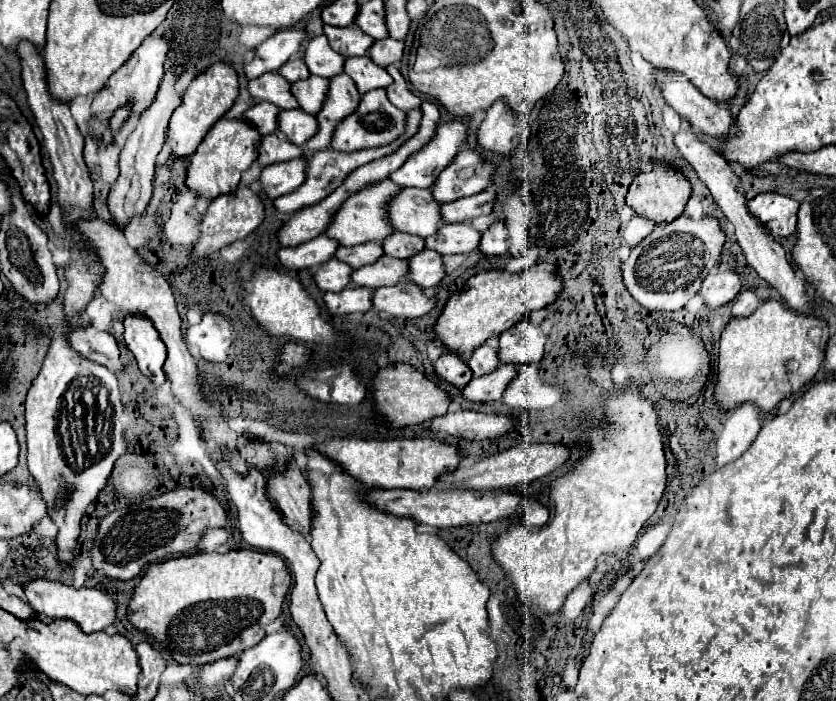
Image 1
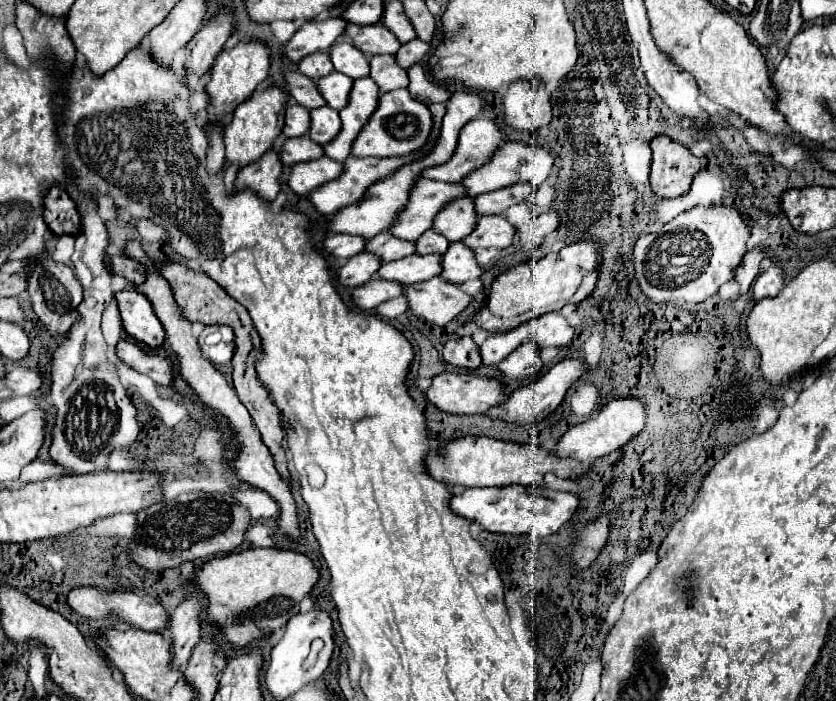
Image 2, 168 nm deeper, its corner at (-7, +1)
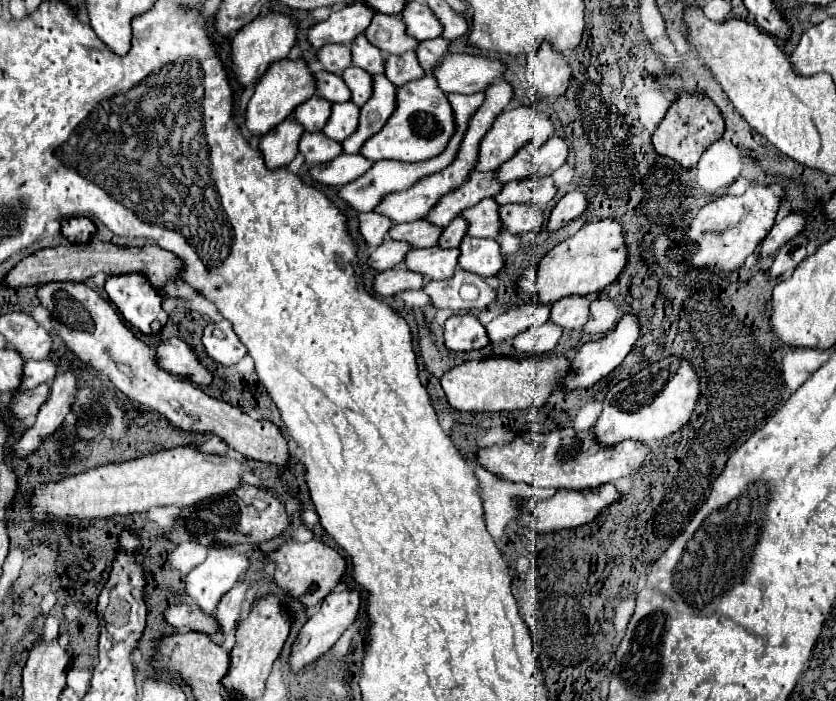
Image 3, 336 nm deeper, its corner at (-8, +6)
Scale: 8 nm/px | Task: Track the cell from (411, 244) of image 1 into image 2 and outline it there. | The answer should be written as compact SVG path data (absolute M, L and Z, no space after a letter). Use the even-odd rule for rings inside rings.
M435 229L425 231L423 237L417 239L415 243L417 243L417 253L419 255L427 255L427 253L443 255L443 251L447 251L447 247L449 247L449 241L443 235L439 235Z

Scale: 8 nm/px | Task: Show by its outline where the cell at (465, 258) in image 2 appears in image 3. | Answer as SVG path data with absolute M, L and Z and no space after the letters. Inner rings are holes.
M464 236L460 242L460 266L466 272L480 276L494 276L504 266L500 246L492 238Z

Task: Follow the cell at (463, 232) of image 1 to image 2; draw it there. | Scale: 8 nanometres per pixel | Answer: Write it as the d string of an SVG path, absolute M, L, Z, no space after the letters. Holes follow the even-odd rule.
M483 215L479 217L477 229L467 239L463 239L463 243L467 243L467 247L471 249L477 249L477 247L505 249L515 241L515 233L517 229L507 221L507 217Z

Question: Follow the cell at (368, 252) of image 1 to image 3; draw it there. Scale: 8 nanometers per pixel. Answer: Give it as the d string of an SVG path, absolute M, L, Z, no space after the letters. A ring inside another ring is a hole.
M416 220L408 224L394 224L388 232L388 238L408 242L410 248L430 248L436 246L440 232L442 228L432 226L426 220Z

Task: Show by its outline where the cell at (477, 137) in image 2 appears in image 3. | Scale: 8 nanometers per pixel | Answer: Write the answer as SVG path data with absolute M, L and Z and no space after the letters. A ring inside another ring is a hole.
M518 106L518 108L506 108L500 116L496 116L494 124L490 130L484 134L480 140L478 148L478 160L474 166L474 172L488 172L488 170L498 170L502 162L514 156L516 150L520 150L526 142L536 142L542 144L542 136L545 134L545 142L552 135L552 122L546 118L546 114L536 110L528 110L528 106Z

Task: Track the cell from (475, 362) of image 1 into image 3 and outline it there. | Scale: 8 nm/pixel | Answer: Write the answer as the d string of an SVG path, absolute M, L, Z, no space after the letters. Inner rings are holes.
M523 303L518 308L494 318L490 324L486 324L490 342L498 344L498 342L514 338L516 334L520 334L532 326L534 328L542 326L550 317L551 307L552 304Z

